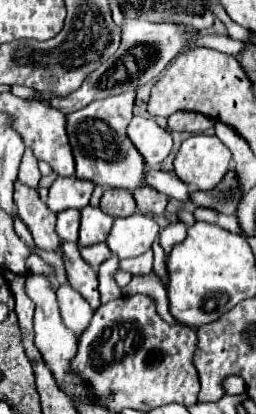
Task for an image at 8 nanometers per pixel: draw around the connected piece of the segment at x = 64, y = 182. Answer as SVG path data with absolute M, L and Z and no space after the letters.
M56 177L56 181L50 187L48 195L48 207L54 213L60 213L64 209L84 209L90 203L90 195L94 191L94 183L82 181L78 177Z

